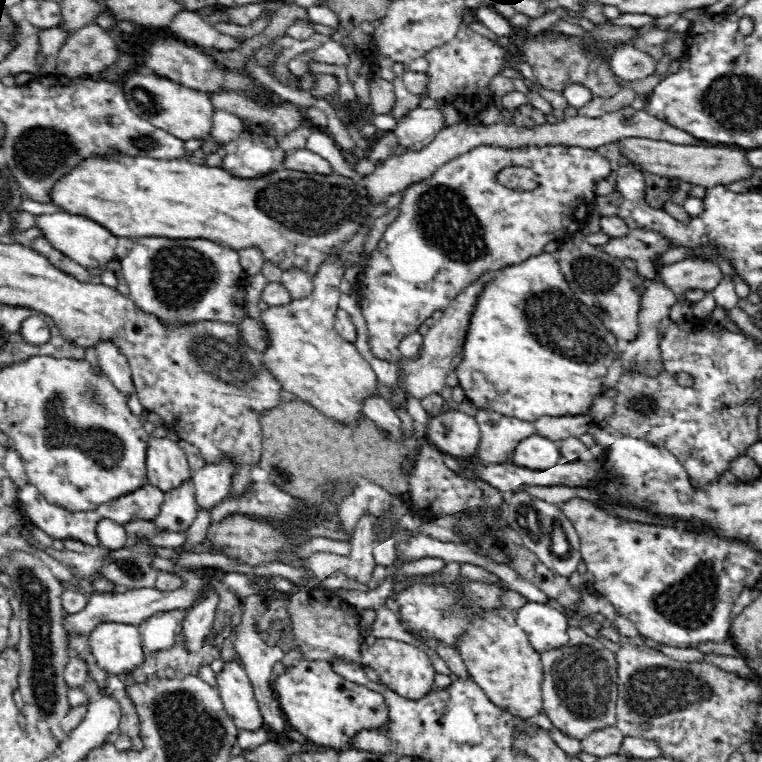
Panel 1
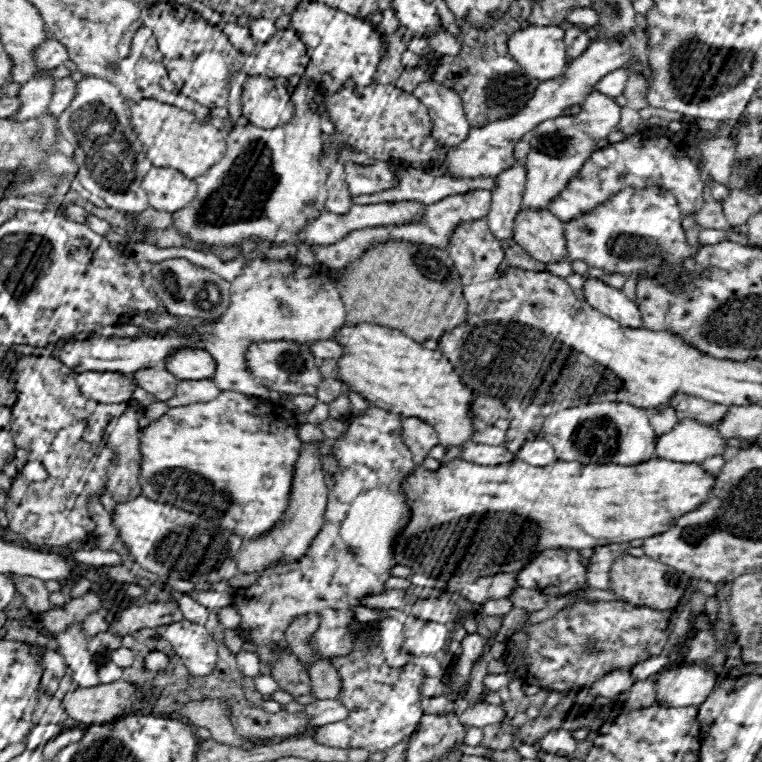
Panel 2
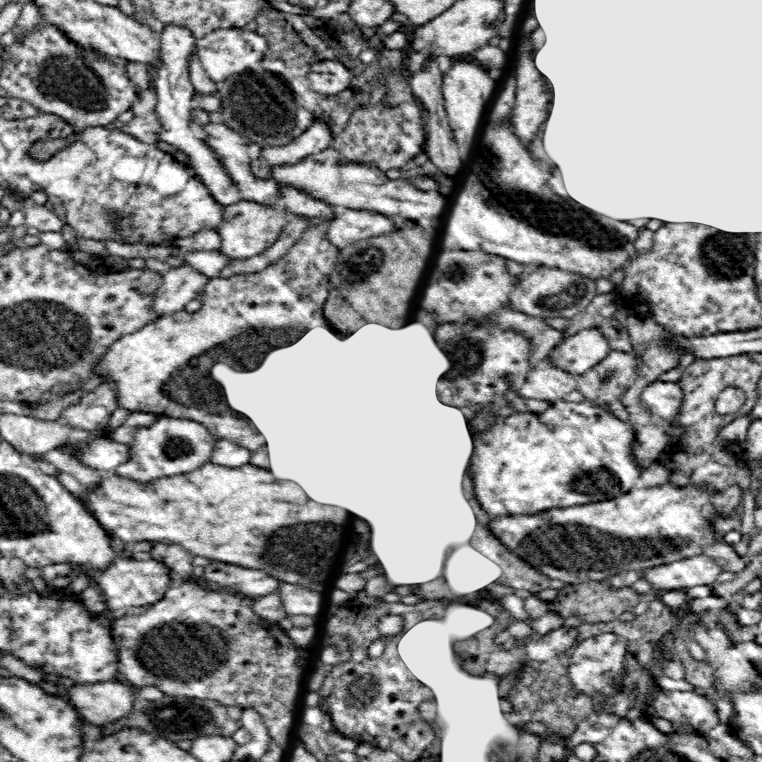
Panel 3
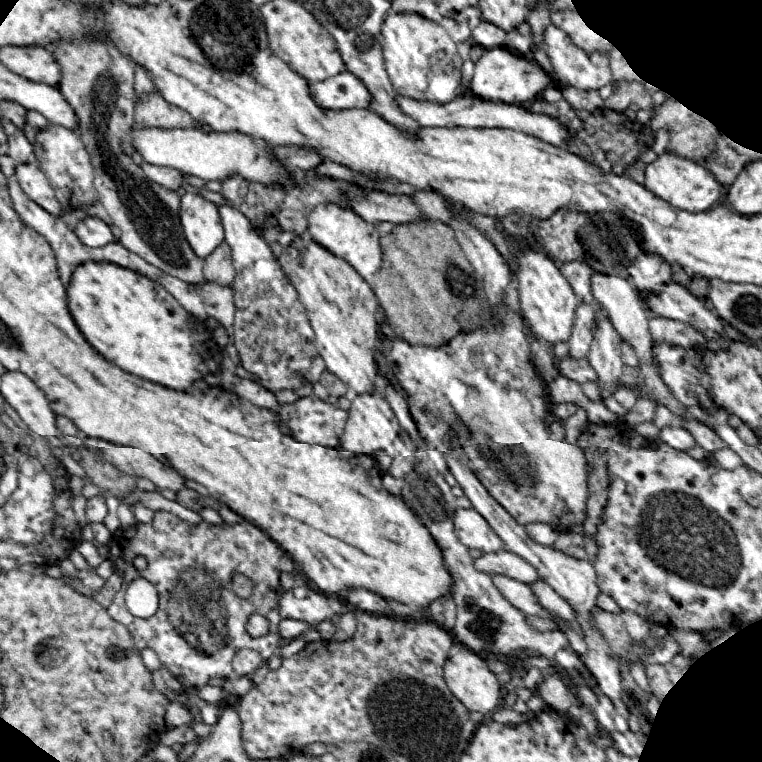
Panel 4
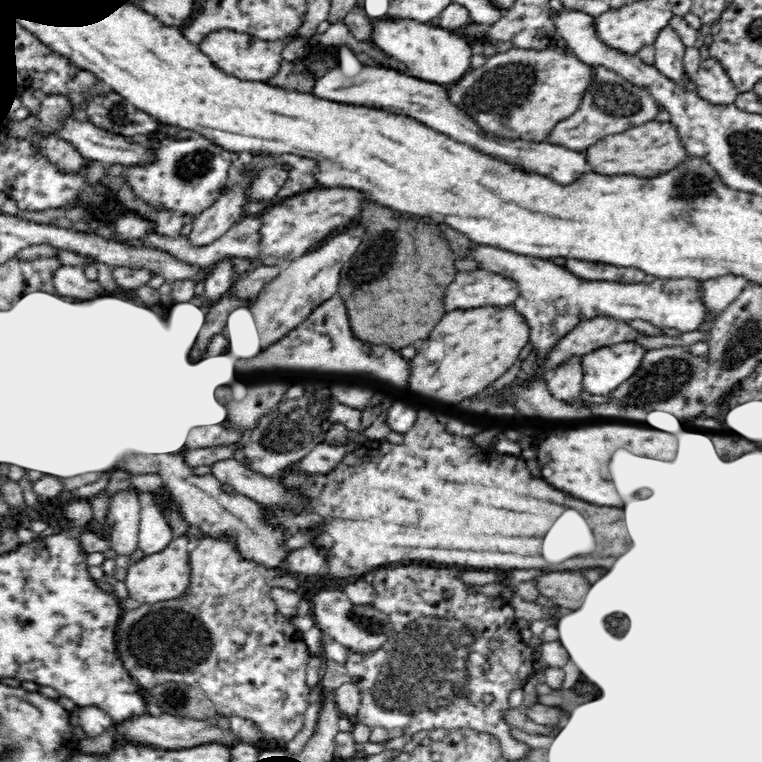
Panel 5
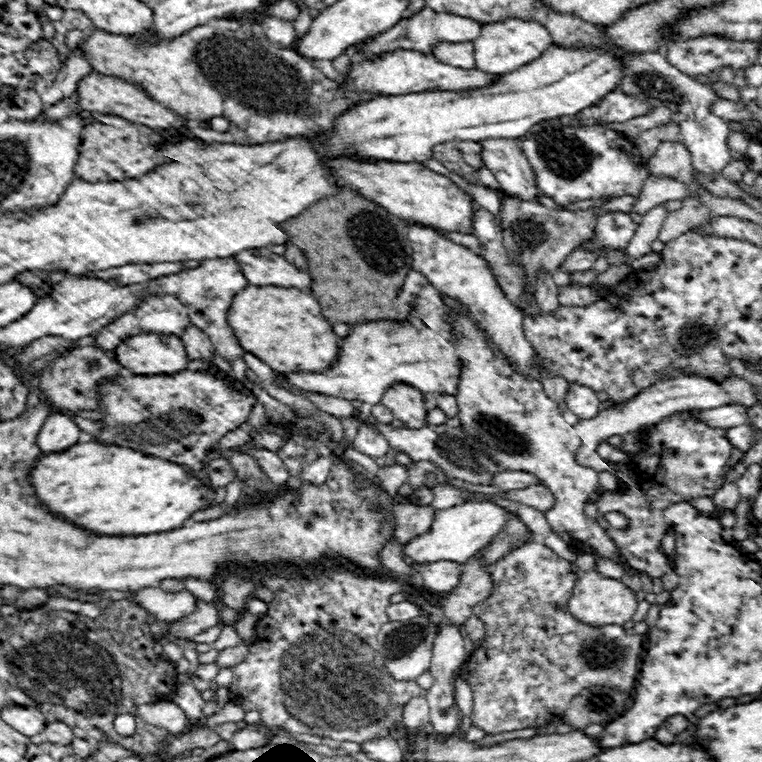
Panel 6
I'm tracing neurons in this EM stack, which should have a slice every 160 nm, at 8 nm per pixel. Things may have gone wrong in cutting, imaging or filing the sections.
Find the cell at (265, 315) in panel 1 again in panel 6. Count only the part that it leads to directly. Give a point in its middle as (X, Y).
(283, 328)

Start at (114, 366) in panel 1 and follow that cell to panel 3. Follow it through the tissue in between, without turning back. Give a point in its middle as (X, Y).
(179, 283)

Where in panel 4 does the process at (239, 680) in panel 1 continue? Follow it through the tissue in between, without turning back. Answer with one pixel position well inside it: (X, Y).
(577, 69)

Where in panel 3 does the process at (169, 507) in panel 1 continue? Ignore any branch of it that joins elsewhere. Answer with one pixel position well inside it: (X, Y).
(173, 91)

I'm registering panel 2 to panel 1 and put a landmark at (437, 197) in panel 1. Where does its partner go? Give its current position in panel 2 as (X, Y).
(375, 581)

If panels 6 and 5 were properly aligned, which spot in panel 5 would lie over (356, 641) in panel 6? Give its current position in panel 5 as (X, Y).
(413, 625)

